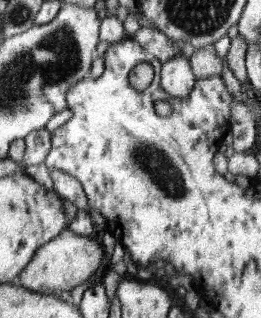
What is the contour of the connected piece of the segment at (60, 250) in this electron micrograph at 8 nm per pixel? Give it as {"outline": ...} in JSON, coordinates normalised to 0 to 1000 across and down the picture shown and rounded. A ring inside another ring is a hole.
{"outline":[[[268,717],[234,726],[199,761],[172,764],[130,799],[126,821],[73,865],[84,903],[149,925],[222,928],[238,915],[272,915],[322,890],[375,846],[398,814],[398,780],[379,739],[310,742]]]}

